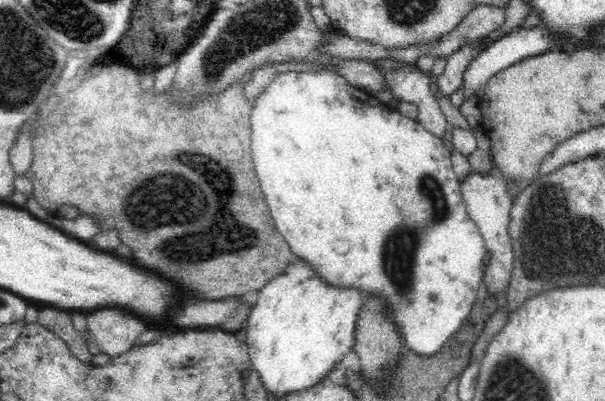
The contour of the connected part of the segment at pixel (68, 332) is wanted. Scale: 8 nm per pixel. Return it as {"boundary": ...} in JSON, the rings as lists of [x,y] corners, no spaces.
{"boundary":[[[37,307],[37,324],[49,329],[61,338],[72,350],[72,353],[85,364],[92,364],[93,354],[89,353],[85,340],[82,339],[75,329],[70,318],[70,313],[63,312],[58,308]]]}

